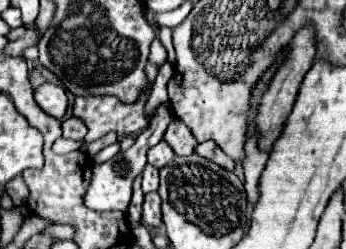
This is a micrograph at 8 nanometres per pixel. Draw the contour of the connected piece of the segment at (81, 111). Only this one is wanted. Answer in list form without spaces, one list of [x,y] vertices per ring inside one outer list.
[[[148,64],[148,66],[146,66],[146,74],[148,74],[150,84],[148,84],[146,92],[138,98],[138,102],[134,102],[132,106],[130,106],[130,104],[122,104],[120,100],[114,100],[114,96],[78,96],[78,98],[74,100],[72,114],[74,114],[74,116],[78,116],[78,118],[82,118],[82,120],[84,120],[84,124],[86,124],[86,128],[88,128],[88,134],[86,134],[84,142],[98,140],[98,138],[102,138],[106,132],[116,132],[116,134],[118,134],[118,138],[122,140],[122,138],[132,136],[132,134],[138,134],[142,128],[146,128],[148,120],[144,118],[144,100],[146,100],[148,90],[150,90],[150,86],[152,86],[152,82],[154,82],[156,74],[158,74],[156,66]]]

